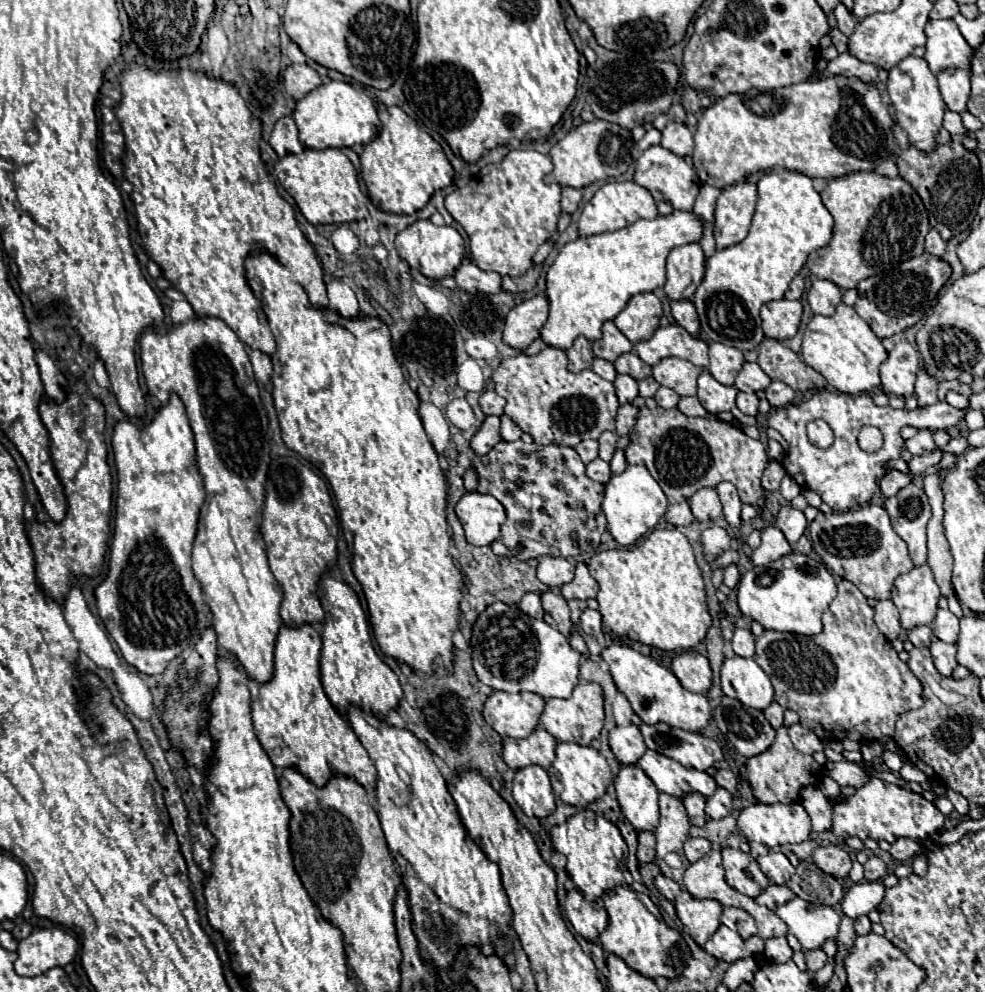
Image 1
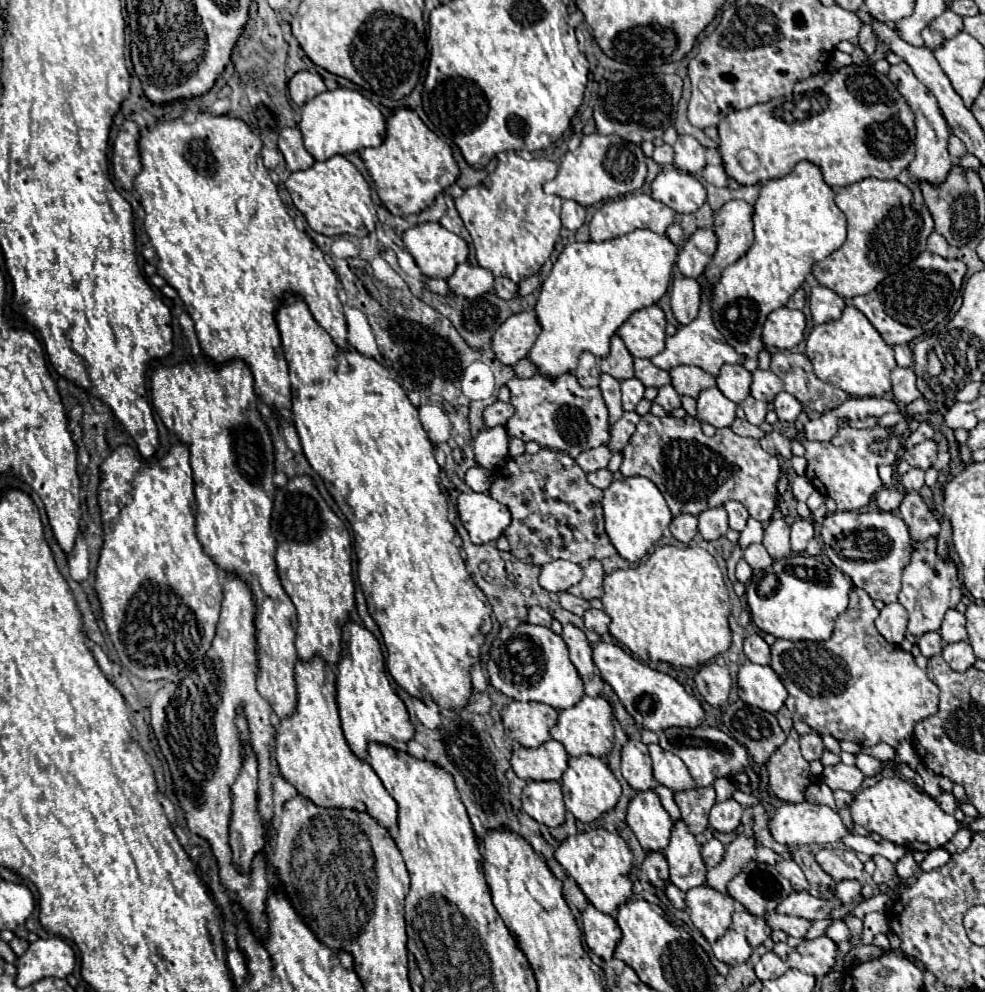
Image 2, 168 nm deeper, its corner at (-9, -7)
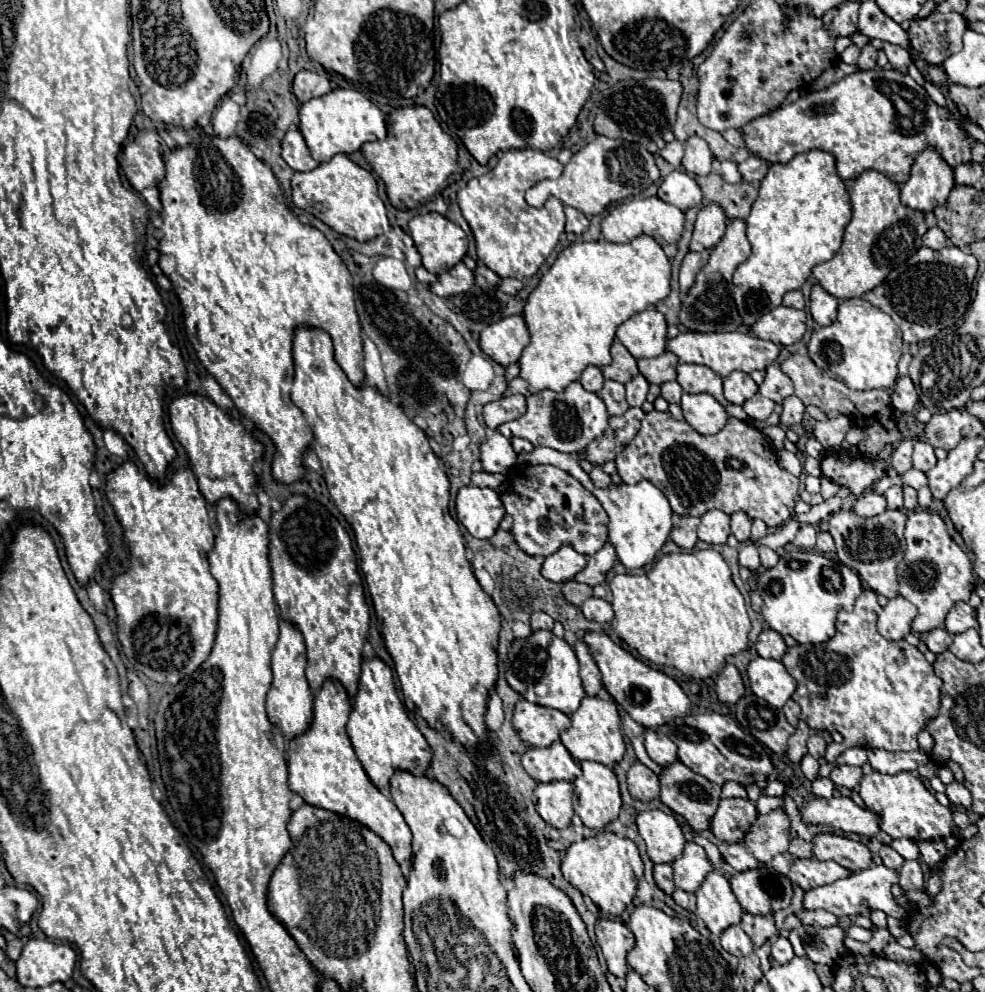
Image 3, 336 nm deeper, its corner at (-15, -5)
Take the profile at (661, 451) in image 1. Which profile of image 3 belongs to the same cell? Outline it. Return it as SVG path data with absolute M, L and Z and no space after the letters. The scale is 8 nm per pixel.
M654 409L644 415L642 427L636 433L634 441L614 461L618 475L626 485L634 485L642 479L650 481L668 497L672 511L680 517L702 517L710 509L720 509L728 515L744 511L750 519L762 519L770 529L776 529L792 517L792 509L798 499L798 477L780 467L776 451L764 437L764 433L758 431L752 423L734 417L730 417L716 435L700 435L686 421L676 421L668 411L660 413Z

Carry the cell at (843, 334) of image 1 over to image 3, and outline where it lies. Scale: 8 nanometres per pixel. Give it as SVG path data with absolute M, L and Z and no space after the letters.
M856 297L838 301L838 317L828 327L818 327L808 341L808 357L850 389L892 389L896 383L896 363L902 355L902 333L884 311Z

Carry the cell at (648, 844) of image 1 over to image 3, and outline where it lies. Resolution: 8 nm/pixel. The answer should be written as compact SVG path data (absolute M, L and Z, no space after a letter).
M670 863L654 865L654 881L666 895L672 895L676 889L674 879L672 879L672 865Z

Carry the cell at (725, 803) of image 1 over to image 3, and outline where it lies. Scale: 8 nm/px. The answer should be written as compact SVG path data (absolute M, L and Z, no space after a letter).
M722 799L710 821L710 829L718 841L740 843L756 821L758 811L748 799Z

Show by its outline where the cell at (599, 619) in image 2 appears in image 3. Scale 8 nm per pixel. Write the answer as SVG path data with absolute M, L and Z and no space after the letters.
M590 597L582 603L582 613L590 619L590 621L598 621L598 623L606 623L612 621L614 611L612 605L606 599L598 599L598 597Z

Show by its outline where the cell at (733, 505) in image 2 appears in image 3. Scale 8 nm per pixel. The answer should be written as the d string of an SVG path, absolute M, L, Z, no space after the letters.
M734 513L732 521L730 521L730 527L732 527L732 535L740 543L750 541L750 519L746 517L746 513Z

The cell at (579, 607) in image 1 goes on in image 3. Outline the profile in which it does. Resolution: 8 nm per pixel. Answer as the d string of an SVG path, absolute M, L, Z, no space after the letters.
M570 579L570 581L564 581L564 583L562 583L562 593L564 593L564 597L566 597L570 603L574 603L576 607L580 607L588 597L592 597L592 587Z

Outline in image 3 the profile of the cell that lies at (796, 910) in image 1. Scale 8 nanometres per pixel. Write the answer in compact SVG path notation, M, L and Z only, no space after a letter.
M850 925L850 929L846 931L846 935L852 937L852 939L856 939L856 941L862 941L862 943L866 943L866 941L872 939L872 931L870 929L862 929L862 927L856 927L856 925Z

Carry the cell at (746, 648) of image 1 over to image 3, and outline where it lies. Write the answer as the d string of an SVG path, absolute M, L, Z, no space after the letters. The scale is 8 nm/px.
M764 629L756 641L756 651L764 659L782 659L786 649L788 647L784 643L784 637L772 629Z

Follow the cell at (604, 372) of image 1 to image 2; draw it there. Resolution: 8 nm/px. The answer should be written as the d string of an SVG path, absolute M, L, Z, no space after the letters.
M602 373L600 377L600 391L604 395L604 401L608 405L608 411L610 411L610 425L614 425L620 417L622 417L622 403L620 403L620 381L614 379L612 375L606 375Z

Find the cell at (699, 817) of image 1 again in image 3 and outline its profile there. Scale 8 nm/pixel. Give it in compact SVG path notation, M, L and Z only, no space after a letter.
M674 761L668 767L662 767L662 775L660 775L660 801L670 807L676 815L684 817L684 821L696 831L704 831L710 827L710 819L716 813L718 801L720 801L720 785L708 781L706 777L694 773L692 769L688 769L682 761Z

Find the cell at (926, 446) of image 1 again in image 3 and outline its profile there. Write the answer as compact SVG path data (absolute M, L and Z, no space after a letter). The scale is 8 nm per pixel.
M918 441L914 445L914 453L912 453L912 463L914 463L914 469L918 471L930 471L934 465L936 465L936 455L934 455L934 449L926 443L926 441Z

